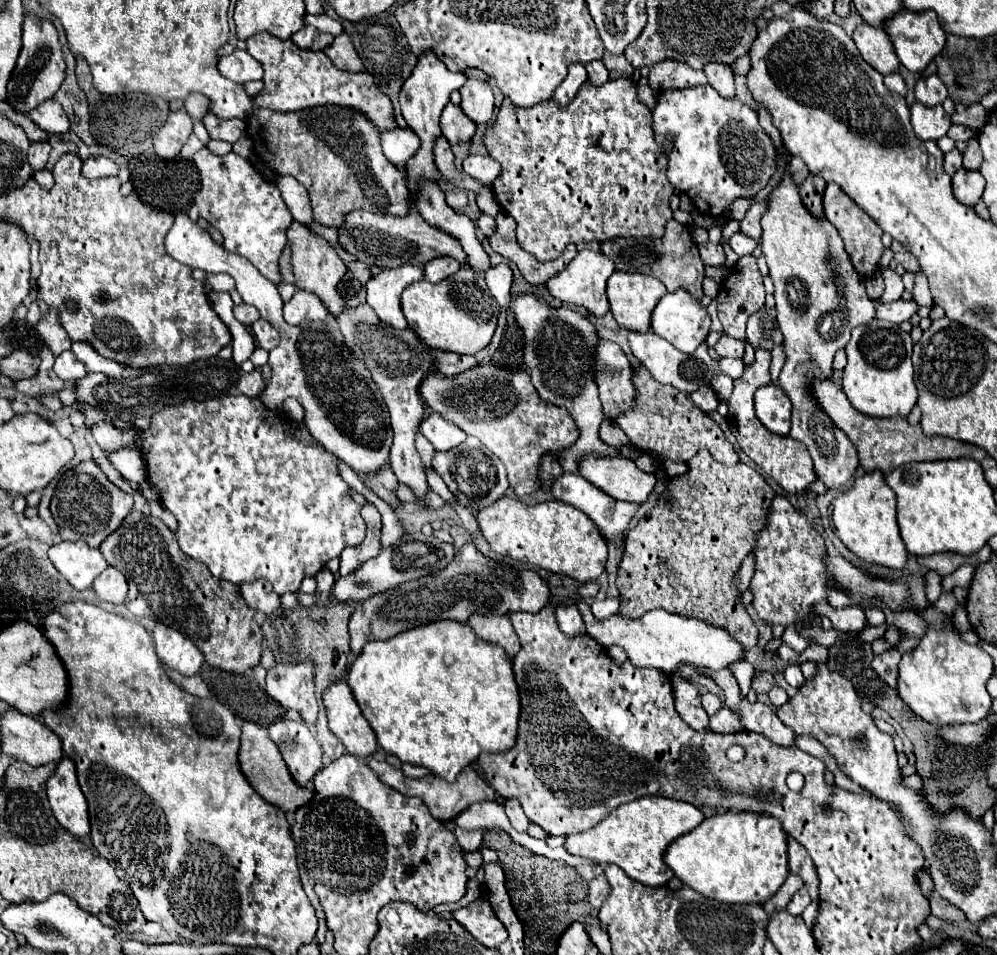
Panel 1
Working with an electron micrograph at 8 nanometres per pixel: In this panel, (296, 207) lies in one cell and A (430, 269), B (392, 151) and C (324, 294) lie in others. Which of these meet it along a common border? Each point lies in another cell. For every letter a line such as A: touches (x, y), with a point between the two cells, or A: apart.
A: apart
B: apart
C: touches (299, 222)

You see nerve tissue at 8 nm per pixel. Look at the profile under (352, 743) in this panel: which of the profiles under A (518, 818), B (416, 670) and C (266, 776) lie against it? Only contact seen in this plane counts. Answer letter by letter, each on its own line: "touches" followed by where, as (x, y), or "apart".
A: apart
B: touches (361, 711)
C: apart

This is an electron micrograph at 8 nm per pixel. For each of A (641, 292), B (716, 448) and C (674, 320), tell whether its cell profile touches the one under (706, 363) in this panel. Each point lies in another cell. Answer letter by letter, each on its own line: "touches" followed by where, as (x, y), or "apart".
A: touches (639, 331)
B: touches (662, 382)
C: touches (675, 346)

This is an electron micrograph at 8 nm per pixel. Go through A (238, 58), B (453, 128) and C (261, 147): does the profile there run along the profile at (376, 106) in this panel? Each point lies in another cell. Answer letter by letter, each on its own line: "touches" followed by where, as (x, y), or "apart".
A: touches (258, 61)
B: apart
C: touches (324, 105)

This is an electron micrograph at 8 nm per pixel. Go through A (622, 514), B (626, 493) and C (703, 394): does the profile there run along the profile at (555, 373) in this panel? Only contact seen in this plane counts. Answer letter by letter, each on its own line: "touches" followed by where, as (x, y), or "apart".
A: touches (570, 473)
B: touches (595, 457)
C: apart

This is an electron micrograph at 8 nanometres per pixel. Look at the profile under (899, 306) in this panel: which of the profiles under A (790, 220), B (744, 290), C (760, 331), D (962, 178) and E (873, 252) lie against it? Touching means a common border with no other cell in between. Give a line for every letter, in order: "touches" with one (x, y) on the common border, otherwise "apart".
A: touches (875, 310)
B: apart
C: apart
D: apart
E: apart

